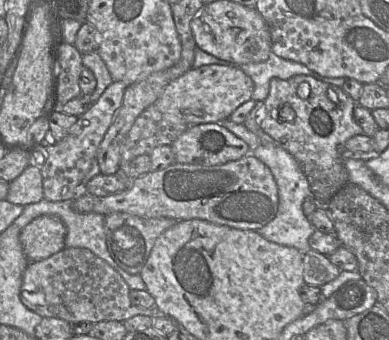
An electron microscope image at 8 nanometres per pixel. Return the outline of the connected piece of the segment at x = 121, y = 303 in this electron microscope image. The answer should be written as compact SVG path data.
M63 248L40 261L30 262L24 270L20 298L30 310L42 317L60 318L71 324L121 321L135 316L163 315L155 306L143 308L134 305L129 296L130 287L106 261L86 248Z

